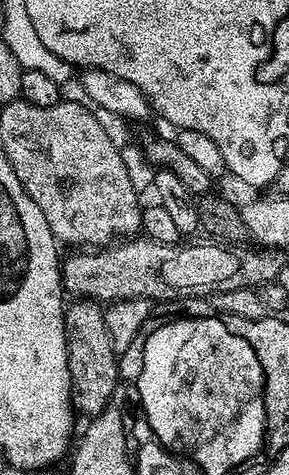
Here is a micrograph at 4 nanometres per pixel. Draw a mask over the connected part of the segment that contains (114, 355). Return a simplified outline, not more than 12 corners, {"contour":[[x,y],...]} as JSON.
{"contour":[[94,299],[67,304],[72,406],[84,417],[113,402],[118,352]]}

